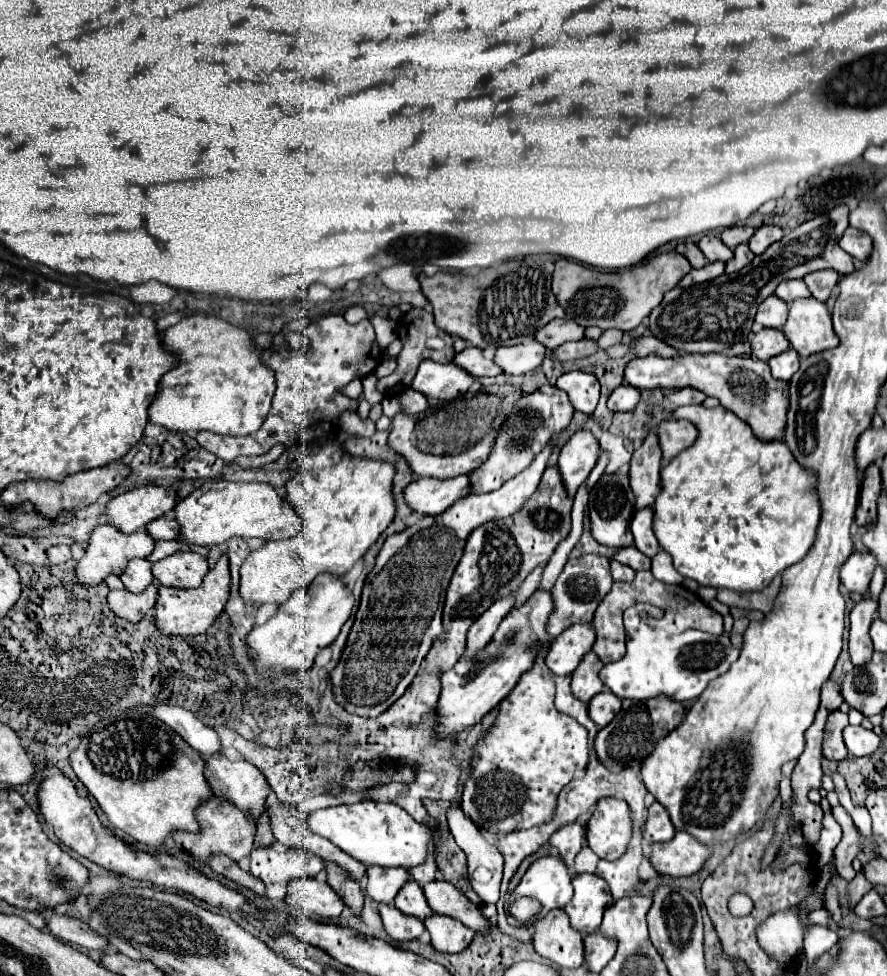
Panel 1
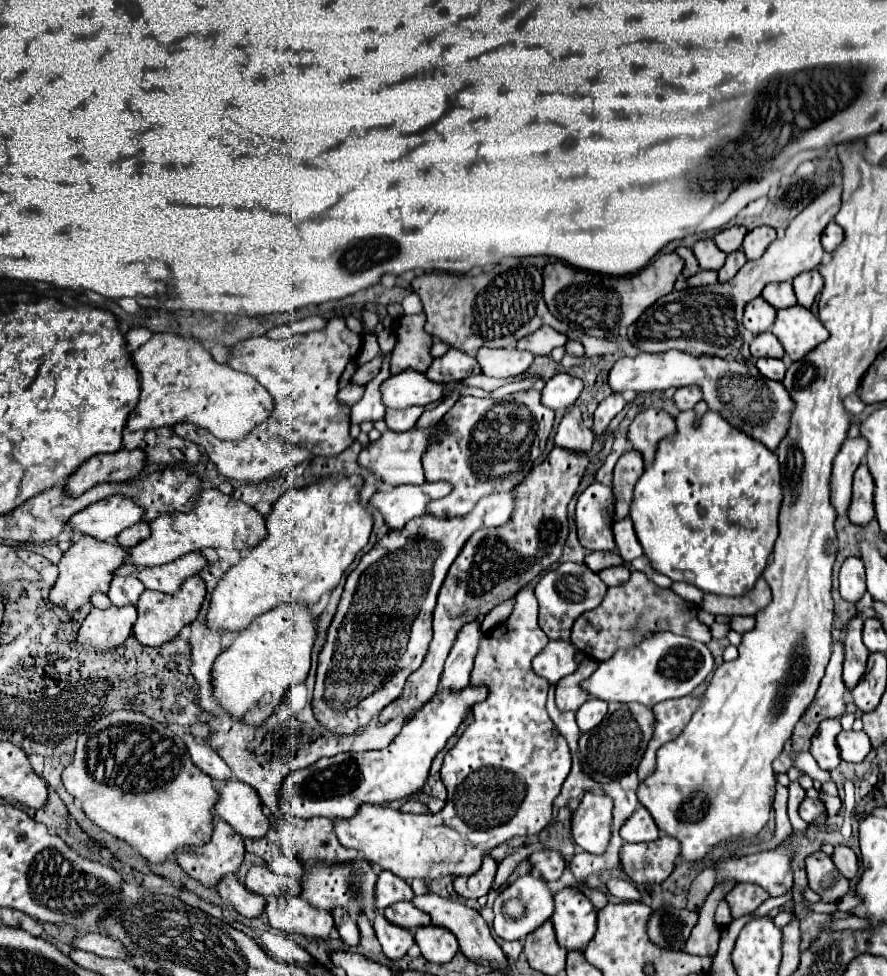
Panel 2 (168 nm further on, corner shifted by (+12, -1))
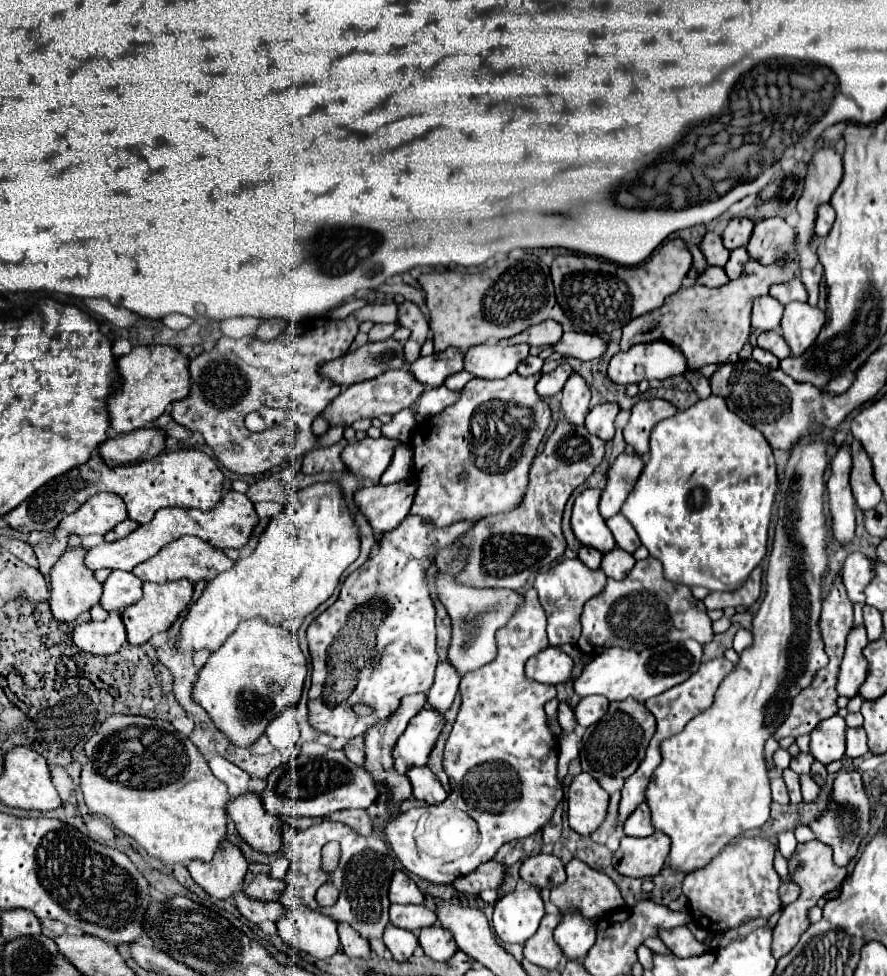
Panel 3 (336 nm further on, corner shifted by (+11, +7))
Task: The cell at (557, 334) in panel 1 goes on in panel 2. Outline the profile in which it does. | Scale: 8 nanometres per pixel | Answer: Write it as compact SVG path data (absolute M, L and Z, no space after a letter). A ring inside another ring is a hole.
M540 328L540 332L534 332L532 336L526 336L524 340L518 342L518 350L528 350L534 356L548 356L554 348L564 346L568 342L568 338L560 332L556 332L554 328Z

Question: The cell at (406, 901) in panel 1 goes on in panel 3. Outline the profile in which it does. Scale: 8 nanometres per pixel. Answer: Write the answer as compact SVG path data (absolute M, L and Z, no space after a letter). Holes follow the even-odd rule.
M391 904L389 908L389 916L391 916L391 924L409 930L409 932L419 932L425 926L433 926L437 916L433 910L425 908L423 904Z

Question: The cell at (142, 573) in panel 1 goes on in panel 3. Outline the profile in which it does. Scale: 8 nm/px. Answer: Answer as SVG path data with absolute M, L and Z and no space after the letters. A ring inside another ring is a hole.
M113 570L103 584L101 604L105 610L125 610L141 600L141 580L133 572Z

